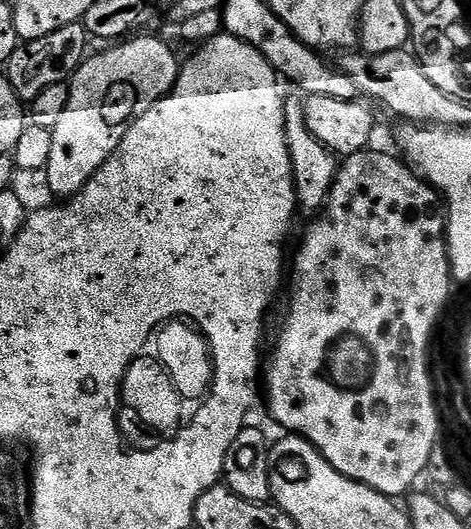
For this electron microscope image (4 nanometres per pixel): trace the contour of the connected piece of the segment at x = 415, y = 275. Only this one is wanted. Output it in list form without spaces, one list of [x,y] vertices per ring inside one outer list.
[[[366,149],[348,156],[338,166],[337,175],[333,178],[333,187],[329,191],[329,200],[324,205],[323,210],[316,216],[317,219],[305,231],[305,236],[301,239],[301,248],[297,251],[297,260],[293,263],[293,292],[289,295],[289,316],[285,319],[285,324],[281,327],[281,336],[277,339],[277,348],[273,351],[273,356],[269,359],[269,368],[264,368],[263,371],[263,395],[269,398],[269,411],[273,414],[273,419],[281,427],[286,427],[286,432],[300,435],[308,443],[313,443],[319,449],[319,453],[325,458],[331,466],[339,473],[343,473],[349,479],[359,481],[363,485],[367,485],[371,489],[375,489],[379,493],[390,497],[404,496],[406,493],[414,490],[413,482],[417,478],[424,476],[428,469],[428,462],[431,461],[432,451],[438,447],[439,439],[437,439],[437,424],[439,417],[433,414],[433,407],[429,399],[429,387],[425,377],[425,340],[429,332],[430,323],[433,322],[433,316],[437,313],[437,308],[441,305],[441,300],[445,297],[446,290],[446,271],[445,271],[445,256],[449,252],[447,246],[447,236],[445,234],[446,212],[443,210],[442,196],[438,195],[412,167],[406,165],[396,154],[384,155],[381,151],[373,151],[374,149]]]

